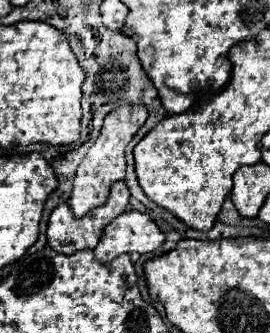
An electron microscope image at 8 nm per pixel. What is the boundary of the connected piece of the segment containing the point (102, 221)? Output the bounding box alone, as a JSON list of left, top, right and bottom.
[46,181,130,255]

